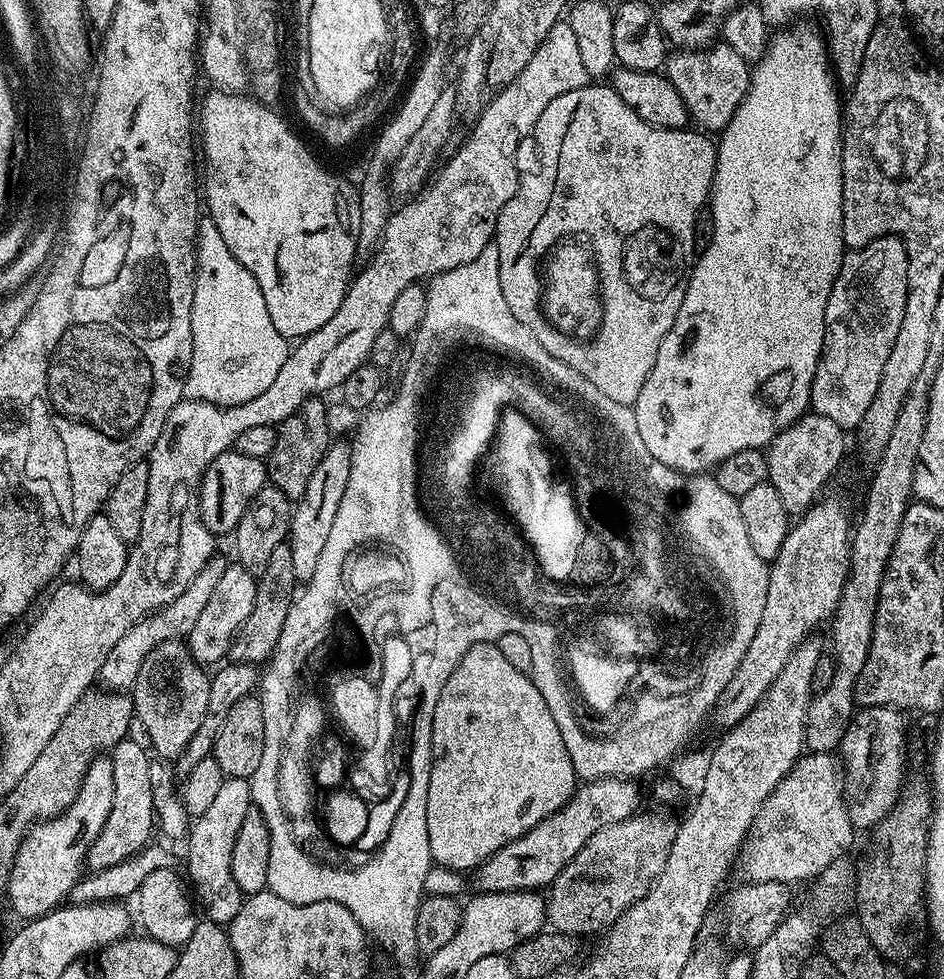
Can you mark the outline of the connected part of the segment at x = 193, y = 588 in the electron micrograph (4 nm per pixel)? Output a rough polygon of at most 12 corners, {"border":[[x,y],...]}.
{"border":[[229,557],[194,582],[114,642],[99,683],[131,689],[146,654],[194,630]]}

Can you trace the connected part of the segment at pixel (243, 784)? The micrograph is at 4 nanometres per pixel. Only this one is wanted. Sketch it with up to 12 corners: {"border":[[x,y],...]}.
{"border":[[229,776],[188,829],[188,872],[203,915],[231,924],[231,873],[251,783]]}

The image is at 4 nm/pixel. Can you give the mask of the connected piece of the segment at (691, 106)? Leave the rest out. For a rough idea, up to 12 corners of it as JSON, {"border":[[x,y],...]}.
{"border":[[730,45],[676,50],[668,80],[693,121],[719,134],[748,89]]}

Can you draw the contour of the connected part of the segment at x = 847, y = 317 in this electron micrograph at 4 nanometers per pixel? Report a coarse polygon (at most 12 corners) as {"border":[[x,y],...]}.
{"border":[[845,251],[811,411],[859,429],[906,314],[908,255]]}

